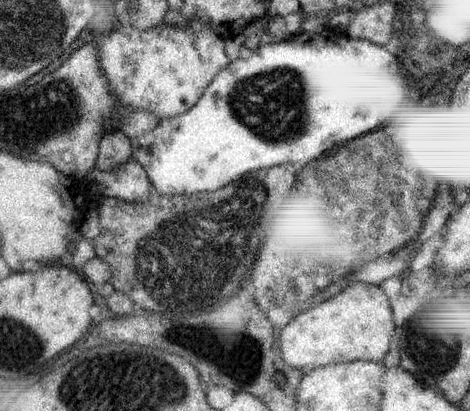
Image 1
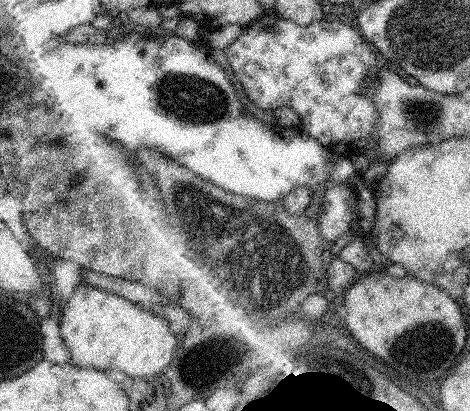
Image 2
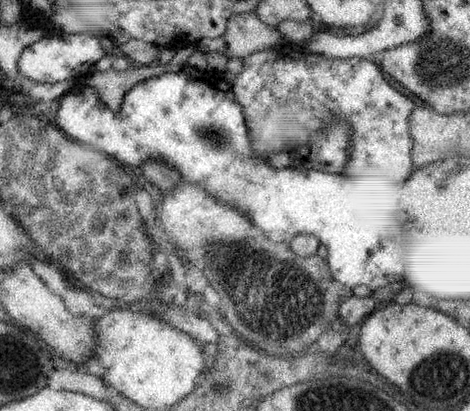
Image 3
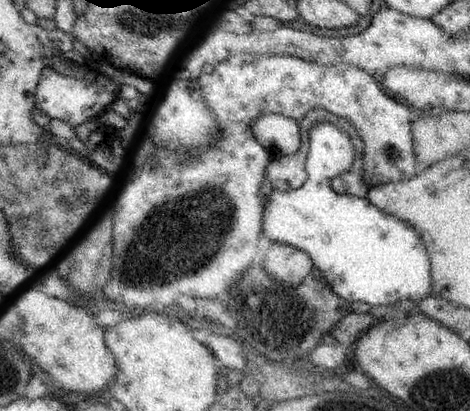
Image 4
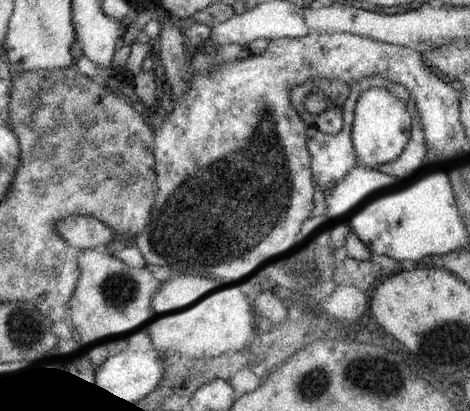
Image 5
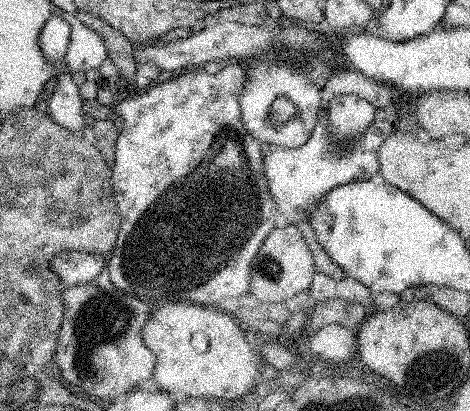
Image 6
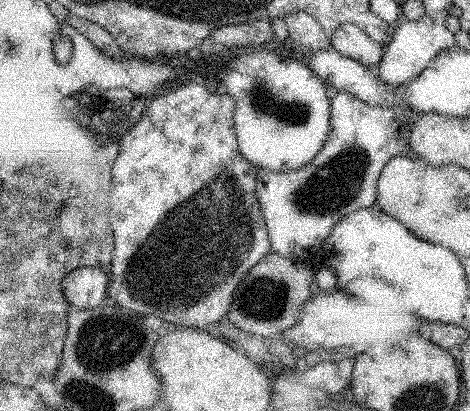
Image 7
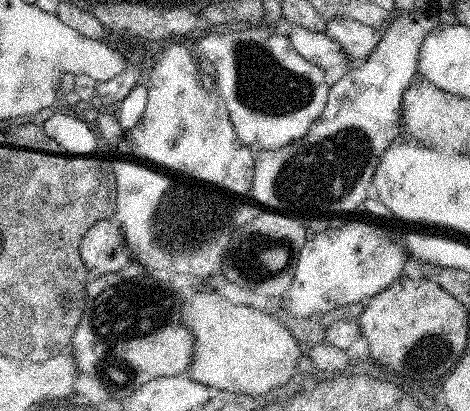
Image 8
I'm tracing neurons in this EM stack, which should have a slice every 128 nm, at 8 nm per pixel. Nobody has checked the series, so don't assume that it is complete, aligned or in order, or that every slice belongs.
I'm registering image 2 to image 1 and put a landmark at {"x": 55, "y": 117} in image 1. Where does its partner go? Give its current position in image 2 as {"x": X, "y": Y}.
{"x": 388, "y": 121}

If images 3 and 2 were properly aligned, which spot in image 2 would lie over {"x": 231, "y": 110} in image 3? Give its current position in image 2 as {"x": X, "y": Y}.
{"x": 218, "y": 77}

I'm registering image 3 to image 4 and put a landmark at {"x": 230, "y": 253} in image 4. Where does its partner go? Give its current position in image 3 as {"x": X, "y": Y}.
{"x": 244, "y": 248}

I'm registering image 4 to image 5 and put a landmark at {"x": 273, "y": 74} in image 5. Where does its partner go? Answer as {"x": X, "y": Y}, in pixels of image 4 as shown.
{"x": 218, "y": 103}

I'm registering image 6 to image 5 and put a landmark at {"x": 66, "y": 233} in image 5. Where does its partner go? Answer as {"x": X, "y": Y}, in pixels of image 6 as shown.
{"x": 38, "y": 267}

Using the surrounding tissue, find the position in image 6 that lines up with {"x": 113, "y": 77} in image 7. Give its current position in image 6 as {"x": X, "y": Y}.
{"x": 110, "y": 57}

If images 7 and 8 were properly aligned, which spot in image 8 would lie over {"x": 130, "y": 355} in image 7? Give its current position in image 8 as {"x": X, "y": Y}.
{"x": 139, "y": 323}

